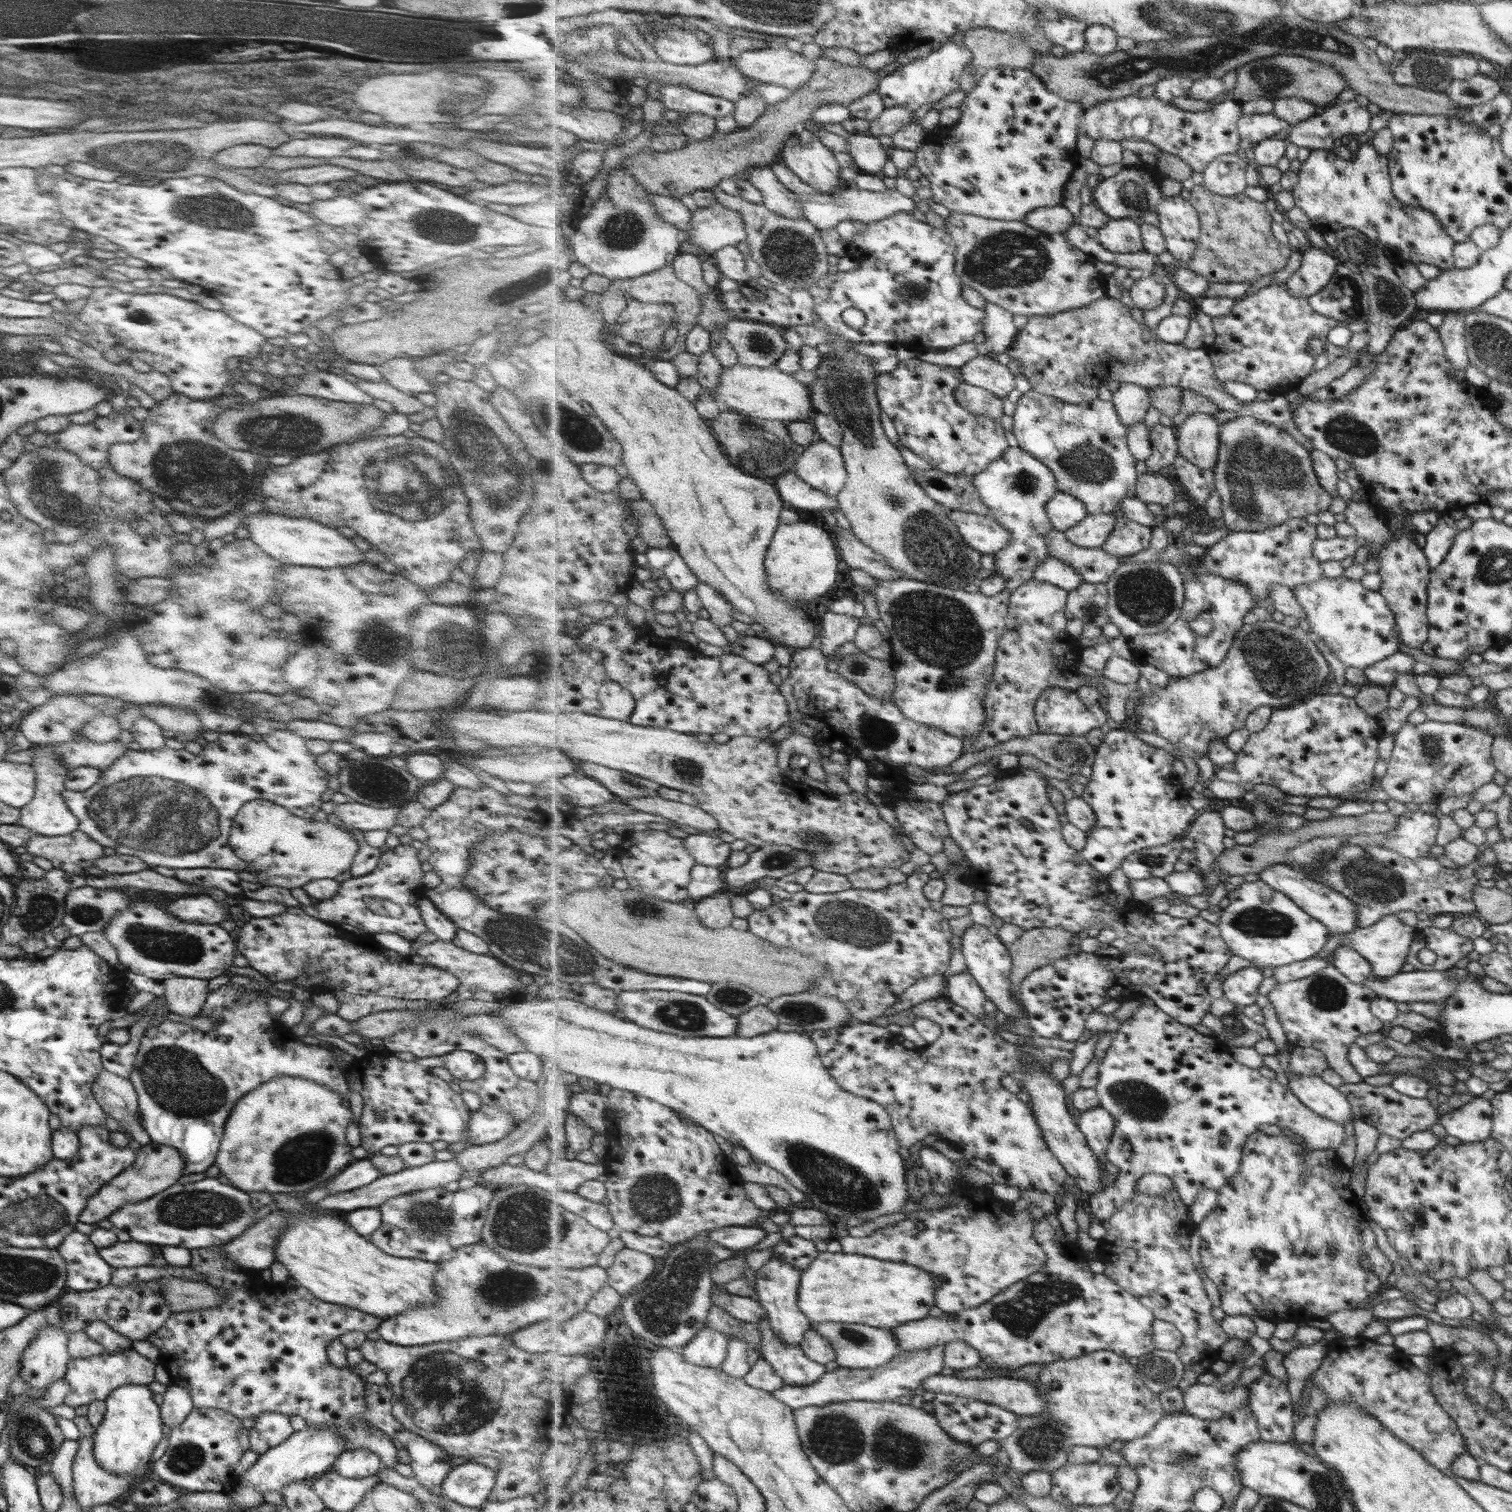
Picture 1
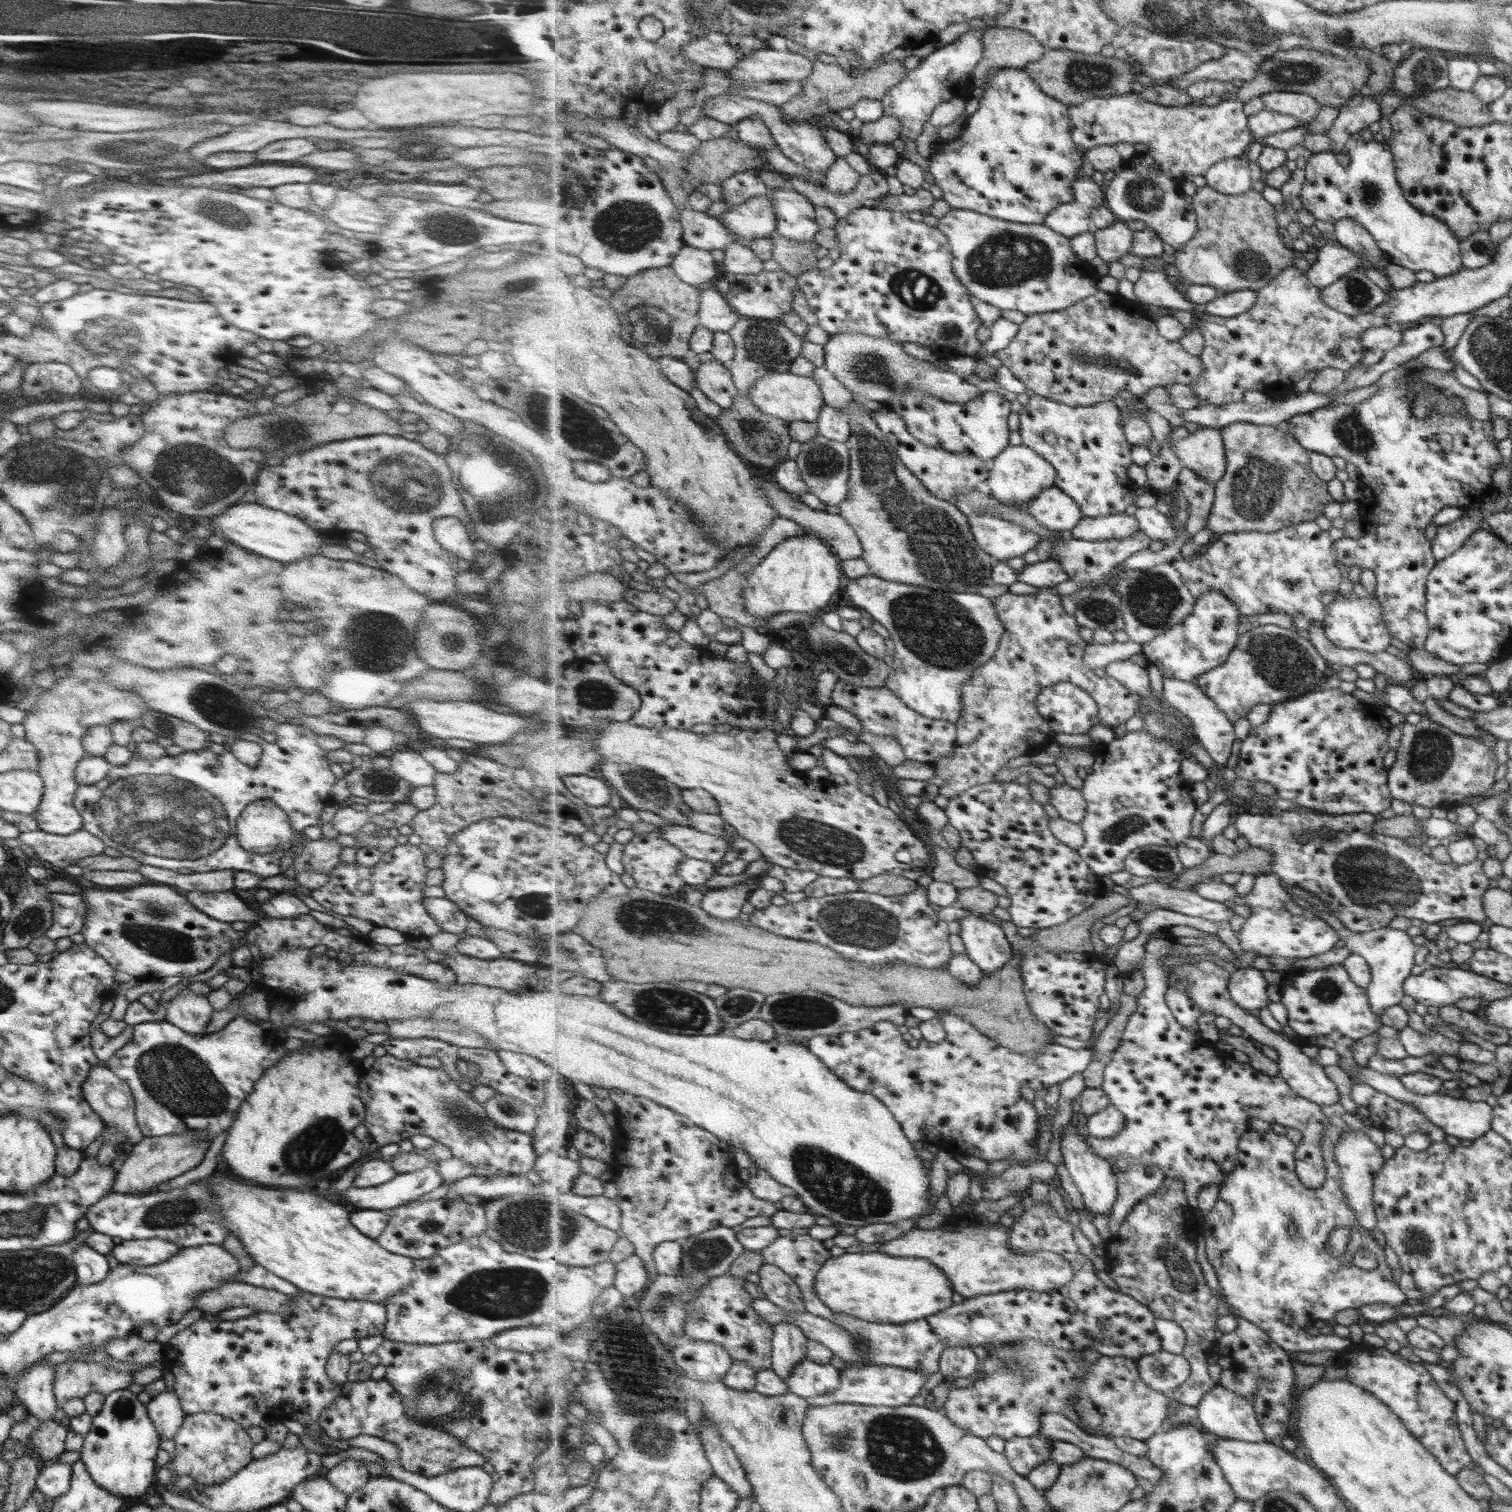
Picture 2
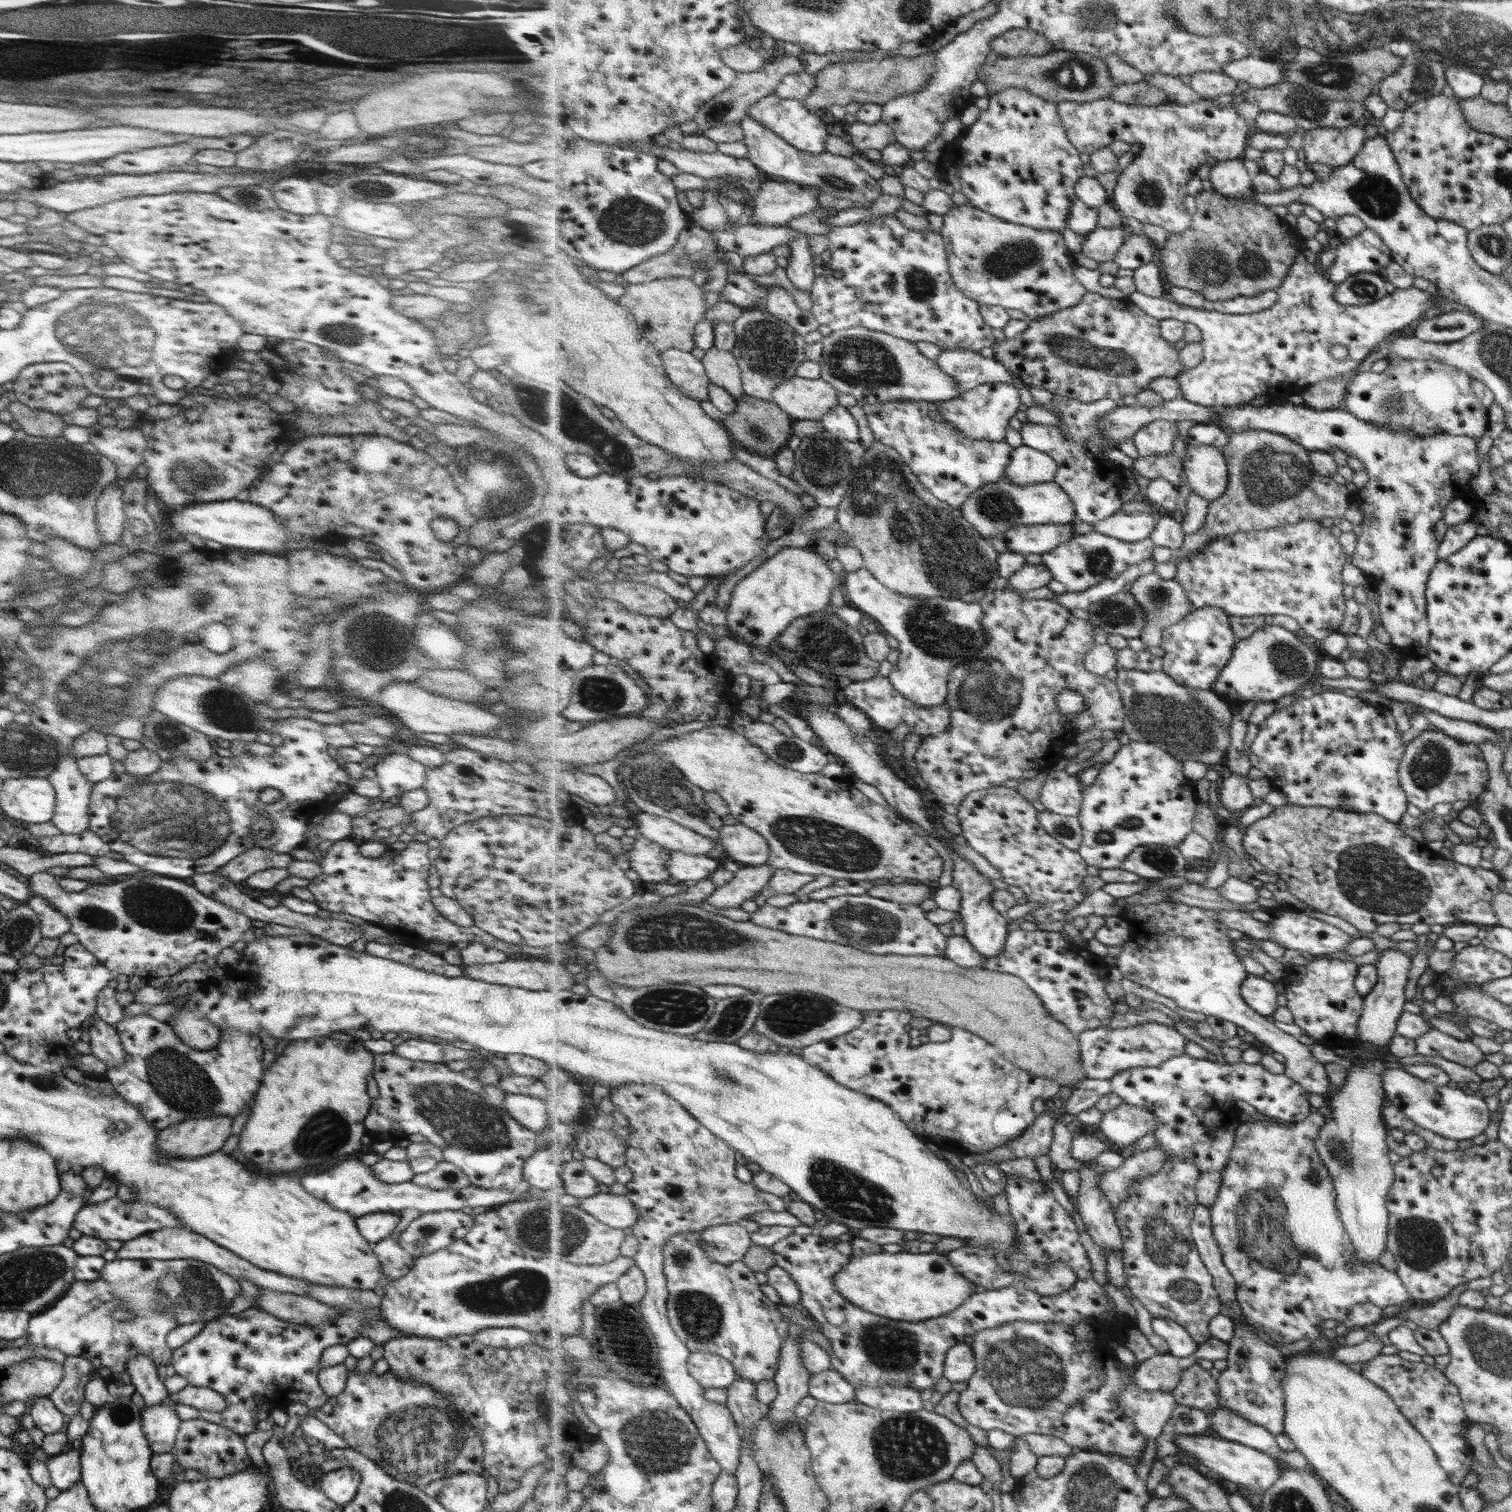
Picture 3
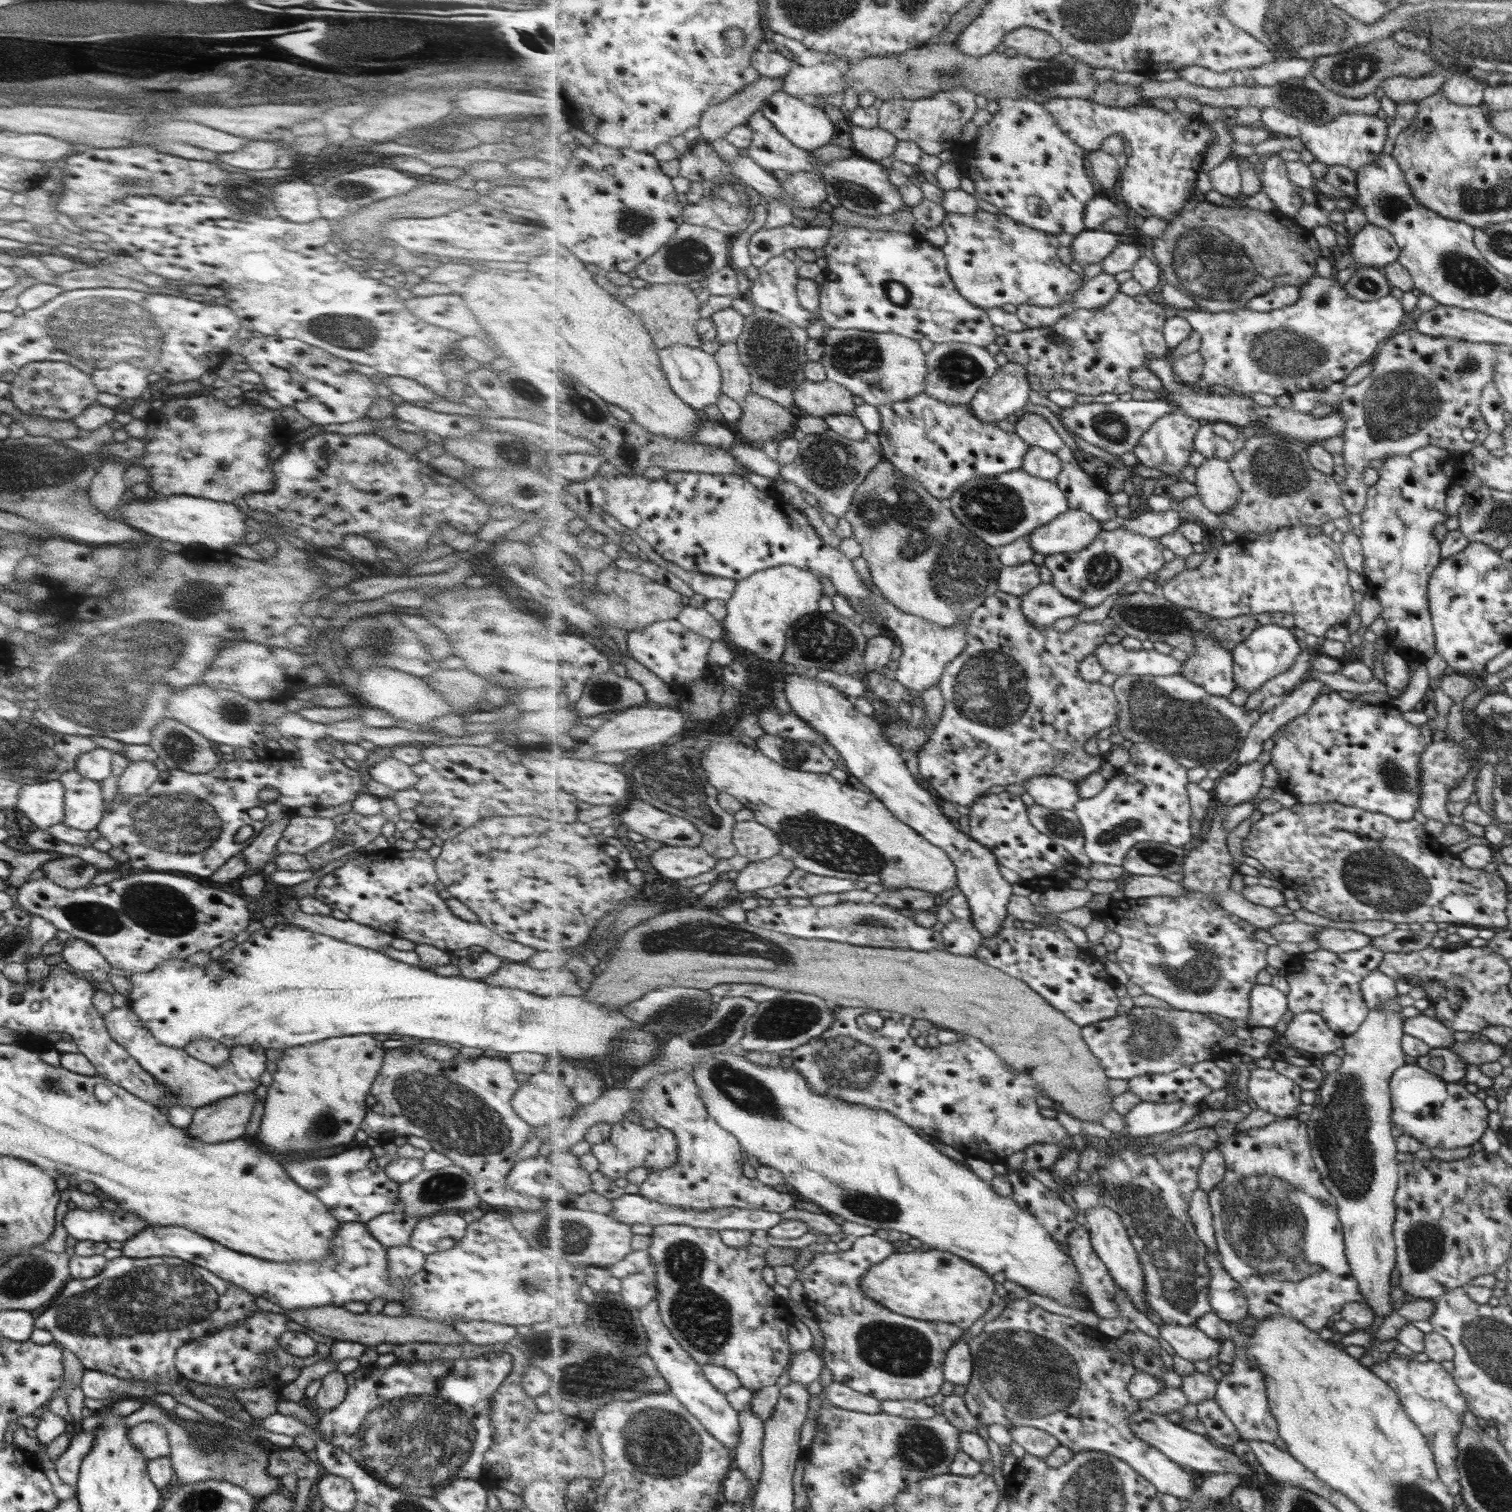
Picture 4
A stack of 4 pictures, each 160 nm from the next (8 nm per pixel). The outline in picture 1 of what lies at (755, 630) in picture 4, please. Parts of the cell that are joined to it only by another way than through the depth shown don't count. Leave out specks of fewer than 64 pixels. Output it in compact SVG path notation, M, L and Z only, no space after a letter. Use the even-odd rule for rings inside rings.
M800 520L797 523L778 526L765 561L768 571L768 585L771 589L777 595L787 596L787 599L799 604L801 602L813 602L813 600L819 600L821 596L825 596L839 578L839 564L841 564L841 560L839 560L835 542L831 540L831 532L827 532L827 528L823 530L821 526Z

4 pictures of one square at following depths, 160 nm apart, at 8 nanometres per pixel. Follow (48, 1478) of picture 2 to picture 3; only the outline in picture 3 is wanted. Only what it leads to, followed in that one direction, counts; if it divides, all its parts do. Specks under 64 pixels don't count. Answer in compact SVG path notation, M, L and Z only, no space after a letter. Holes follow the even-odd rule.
M67 1448L45 1460L51 1485L57 1490L69 1490L80 1480L80 1449Z

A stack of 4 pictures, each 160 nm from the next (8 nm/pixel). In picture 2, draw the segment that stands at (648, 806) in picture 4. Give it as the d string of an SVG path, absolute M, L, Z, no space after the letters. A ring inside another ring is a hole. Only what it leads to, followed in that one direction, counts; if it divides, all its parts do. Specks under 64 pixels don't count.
M664 825L660 827L662 837L677 845L687 857L723 863L723 858L730 850L729 842L721 836L707 834L693 827L681 825Z

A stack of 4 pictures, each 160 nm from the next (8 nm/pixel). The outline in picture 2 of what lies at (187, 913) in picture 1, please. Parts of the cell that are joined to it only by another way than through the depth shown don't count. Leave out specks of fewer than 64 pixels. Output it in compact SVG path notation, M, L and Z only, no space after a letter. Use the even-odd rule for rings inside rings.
M191 891L184 895L189 904L216 921L231 923L239 920L239 922L247 922L251 925L260 920L260 917L265 917L265 914L262 914L260 910L249 908L231 891L206 893Z

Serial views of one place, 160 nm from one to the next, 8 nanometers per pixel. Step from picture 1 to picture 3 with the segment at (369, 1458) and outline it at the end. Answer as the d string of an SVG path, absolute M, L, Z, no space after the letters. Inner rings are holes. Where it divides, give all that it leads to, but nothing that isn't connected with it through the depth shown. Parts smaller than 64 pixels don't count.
M349 1467L323 1473L319 1482L320 1491L335 1504L343 1507L357 1494L360 1475Z

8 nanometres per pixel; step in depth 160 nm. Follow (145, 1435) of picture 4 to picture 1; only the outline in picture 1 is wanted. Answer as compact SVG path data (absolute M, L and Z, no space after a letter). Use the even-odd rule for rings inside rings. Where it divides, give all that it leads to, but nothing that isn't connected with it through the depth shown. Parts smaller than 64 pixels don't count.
M175 1384L169 1385L162 1395L159 1416L162 1424L170 1429L181 1424L193 1409L190 1394L187 1390Z

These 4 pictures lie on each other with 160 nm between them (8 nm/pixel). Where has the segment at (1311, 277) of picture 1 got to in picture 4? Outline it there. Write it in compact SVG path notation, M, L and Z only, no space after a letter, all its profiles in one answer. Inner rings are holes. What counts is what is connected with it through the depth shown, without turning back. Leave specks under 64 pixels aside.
M1369 223L1351 235L1349 249L1353 264L1359 269L1363 267L1378 269L1387 266L1400 254L1397 243L1389 231Z

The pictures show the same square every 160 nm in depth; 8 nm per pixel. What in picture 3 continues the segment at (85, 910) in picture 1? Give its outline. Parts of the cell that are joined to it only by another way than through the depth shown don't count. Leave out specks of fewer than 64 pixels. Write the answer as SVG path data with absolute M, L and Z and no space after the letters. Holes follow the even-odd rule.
M31 894L25 903L37 917L42 938L57 939L69 930L67 919L49 906L41 896Z

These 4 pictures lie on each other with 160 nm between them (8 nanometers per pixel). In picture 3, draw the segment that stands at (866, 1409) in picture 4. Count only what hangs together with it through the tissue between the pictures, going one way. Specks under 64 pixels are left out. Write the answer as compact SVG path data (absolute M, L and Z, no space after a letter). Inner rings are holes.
M834 1368L813 1374L809 1381L809 1394L817 1400L831 1404L855 1402L856 1386L845 1380L845 1377Z

